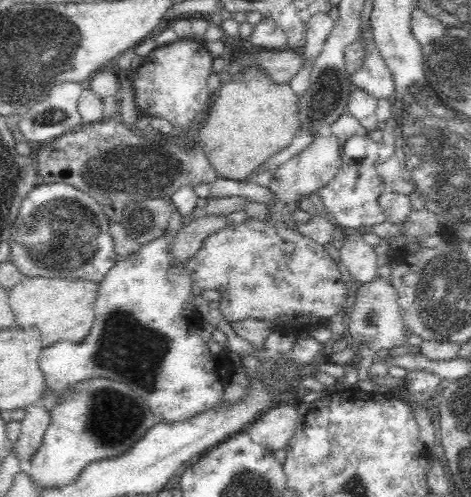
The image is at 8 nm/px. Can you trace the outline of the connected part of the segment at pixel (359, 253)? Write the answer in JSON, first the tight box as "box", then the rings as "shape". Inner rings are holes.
{"box":[339,231,382,285],"shape":[[[353,231],[341,241],[339,258],[347,266],[353,283],[364,285],[375,280],[382,269],[376,264],[378,257],[375,247],[364,241],[363,232]]]}

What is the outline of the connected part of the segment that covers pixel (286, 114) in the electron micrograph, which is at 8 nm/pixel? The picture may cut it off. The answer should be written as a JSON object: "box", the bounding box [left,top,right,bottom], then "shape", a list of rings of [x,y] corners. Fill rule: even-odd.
{"box":[199,62,300,183],"shape":[[[250,62],[248,66],[252,66],[252,69],[241,71],[238,75],[223,76],[204,116],[203,127],[199,131],[199,148],[206,154],[216,173],[222,175],[222,183],[230,179],[244,181],[276,152],[290,144],[300,132],[299,97],[291,90],[289,83],[276,84],[255,62]]]}

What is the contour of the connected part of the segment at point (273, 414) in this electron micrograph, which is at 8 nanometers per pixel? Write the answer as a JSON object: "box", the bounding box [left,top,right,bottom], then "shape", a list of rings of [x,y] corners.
{"box":[242,405,298,452],"shape":[[[274,405],[247,423],[242,432],[250,434],[254,441],[274,452],[285,448],[297,432],[298,423],[296,406]]]}

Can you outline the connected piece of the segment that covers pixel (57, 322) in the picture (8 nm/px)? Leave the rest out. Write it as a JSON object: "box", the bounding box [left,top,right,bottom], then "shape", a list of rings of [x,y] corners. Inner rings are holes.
{"box":[9,276,99,346],"shape":[[[23,276],[20,282],[9,290],[9,305],[17,326],[22,330],[35,326],[40,331],[44,346],[50,346],[60,340],[82,342],[94,322],[98,290],[99,284],[88,280]]]}

